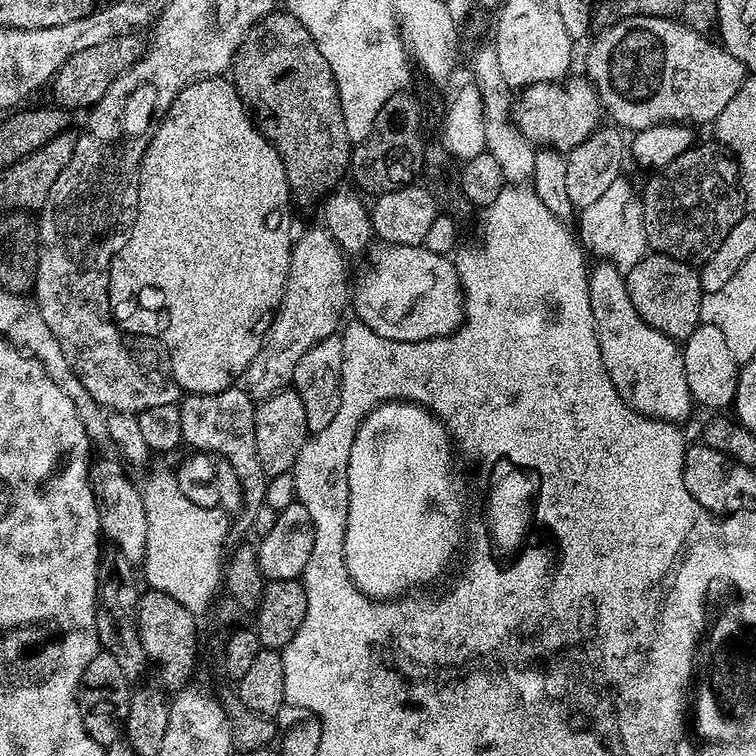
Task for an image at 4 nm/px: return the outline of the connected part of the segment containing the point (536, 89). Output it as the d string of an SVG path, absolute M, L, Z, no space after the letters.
M573 75L563 83L529 84L523 93L524 105L520 113L515 113L516 129L528 139L533 146L544 146L552 139L568 140L572 144L581 144L590 138L590 134L601 127L602 105L596 89L588 83L583 75Z

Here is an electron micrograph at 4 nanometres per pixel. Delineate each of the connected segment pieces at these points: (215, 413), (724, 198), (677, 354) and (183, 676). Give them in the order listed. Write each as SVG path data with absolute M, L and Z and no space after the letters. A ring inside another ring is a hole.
M233 386L224 391L215 392L212 395L202 395L200 393L191 393L185 395L179 403L179 417L182 427L182 442L195 451L204 451L209 455L222 459L230 465L236 474L238 474L239 485L242 486L242 496L244 507L241 508L238 522L233 521L229 527L229 539L231 541L240 539L252 527L252 518L256 516L256 510L264 503L266 486L269 477L262 469L262 464L257 454L257 434L255 433L254 422L256 421L255 401L247 391L240 386Z
M716 142L711 143L693 143L691 148L678 154L674 162L670 162L665 168L653 171L649 175L652 177L649 178L648 185L644 190L642 188L641 210L649 249L693 266L699 266L712 257L720 243L728 239L730 230L742 215L740 166L727 148Z
M600 262L590 272L590 295L600 334L600 353L621 398L649 418L691 417L694 401L687 385L683 355L677 341L641 320L628 297L625 273L612 263Z
M145 591L139 597L136 610L136 625L142 638L142 650L146 650L149 661L160 667L160 676L164 679L165 689L180 690L189 683L192 671L196 668L196 659L200 656L200 636L196 633L197 617L193 616L182 602L174 602L168 594Z

